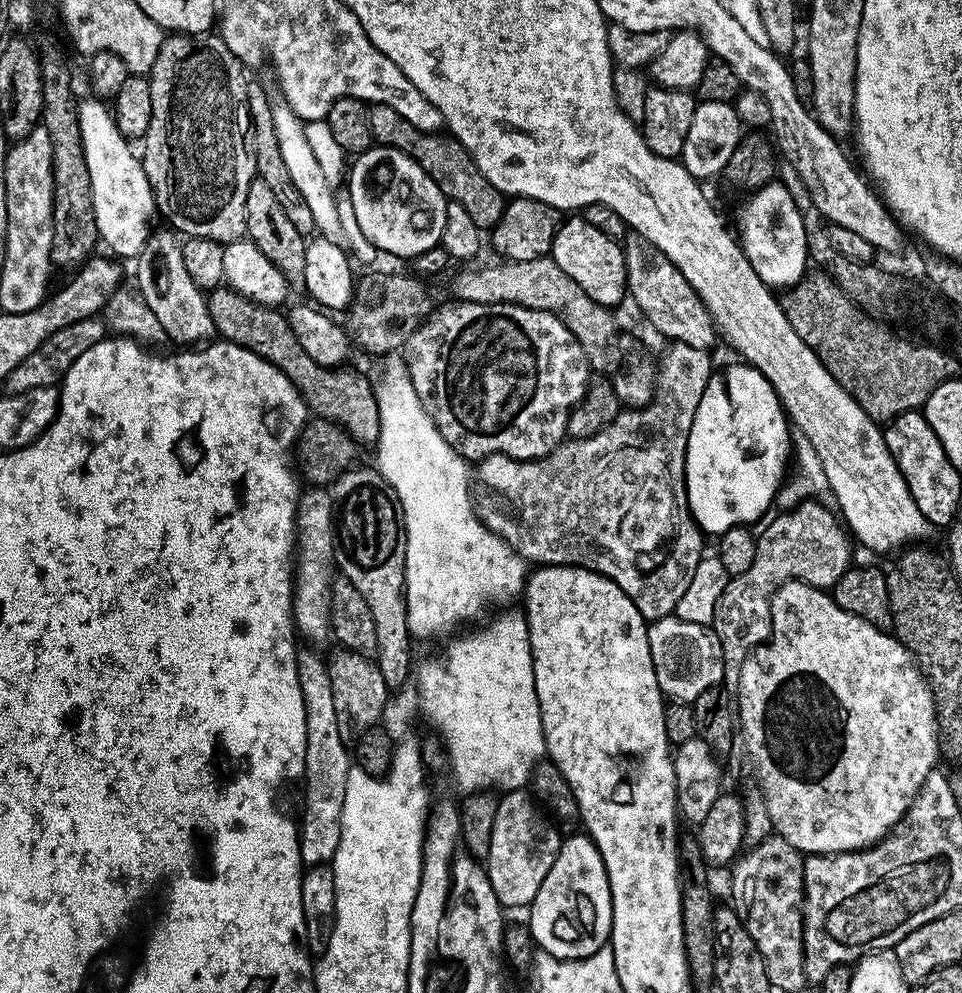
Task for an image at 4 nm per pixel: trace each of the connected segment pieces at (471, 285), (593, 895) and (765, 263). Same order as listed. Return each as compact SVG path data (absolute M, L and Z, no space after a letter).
M551 255L534 258L530 262L496 262L489 268L480 268L477 272L466 272L456 280L457 297L466 302L479 304L521 304L523 308L533 308L543 312L552 312L574 334L576 341L582 346L584 357L589 365L596 368L597 373L604 374L609 371L613 363L608 351L612 348L612 339L616 336L616 324L612 321L613 313L603 308L562 266L552 261Z
M581 834L563 841L527 913L533 941L559 960L584 960L609 943L612 935L612 895L608 875L591 836Z
M782 183L763 184L749 196L752 197L740 208L740 232L738 231L740 247L744 249L750 266L754 266L754 270L758 274L758 278L762 278L762 282L766 282L768 287L773 290L787 289L789 286L797 284L806 275L806 269L810 264L808 255L809 232L804 229L802 214L794 202L794 198L790 198L790 190L786 190L786 186Z

